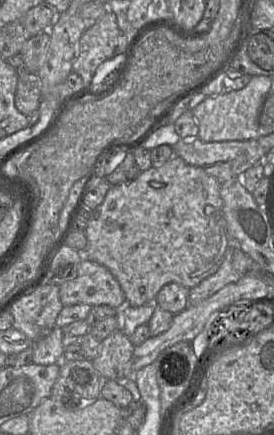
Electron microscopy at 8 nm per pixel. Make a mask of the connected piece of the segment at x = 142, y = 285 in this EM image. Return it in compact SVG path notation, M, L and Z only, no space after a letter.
M175 155L161 166L152 166L146 171L141 171L139 175L129 183L111 186L103 202L90 213L90 219L84 234L86 236L86 248L83 252L84 257L101 264L111 272L121 286L125 295L126 304L133 307L139 307L146 303L154 303L158 292L166 284L178 283L187 288L198 285L218 270L227 249L232 243L223 215L220 182L214 176L207 174L202 168L191 166Z

